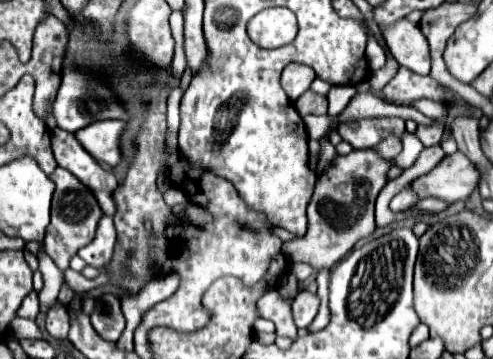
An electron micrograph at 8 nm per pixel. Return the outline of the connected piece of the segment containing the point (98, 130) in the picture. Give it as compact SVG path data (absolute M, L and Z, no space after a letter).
M96 121L76 131L74 135L94 159L114 167L124 159L120 149L120 139L124 131L126 131L126 121Z

